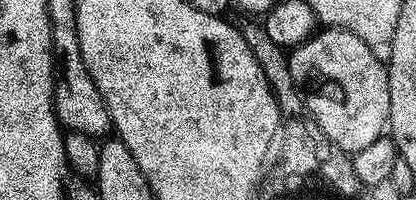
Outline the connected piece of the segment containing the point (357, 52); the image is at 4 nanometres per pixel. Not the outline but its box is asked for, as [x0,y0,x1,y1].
[289,28,390,155]

